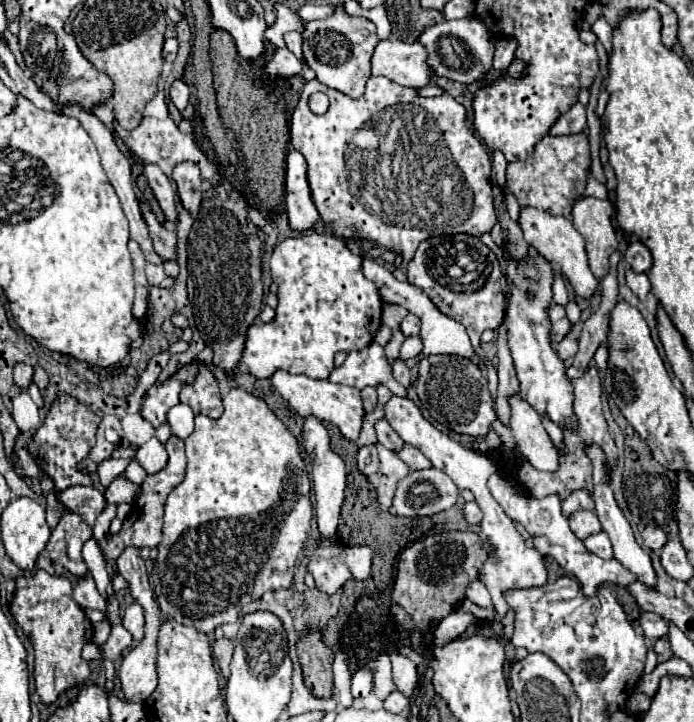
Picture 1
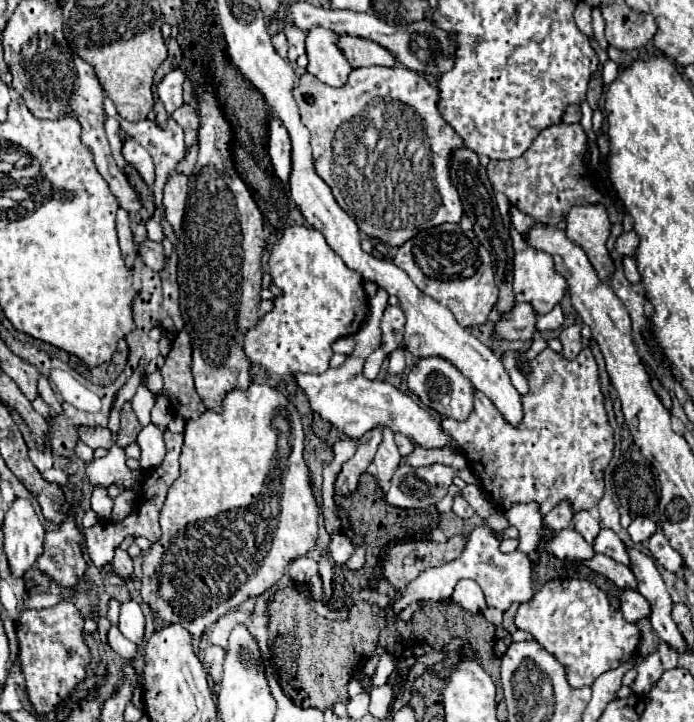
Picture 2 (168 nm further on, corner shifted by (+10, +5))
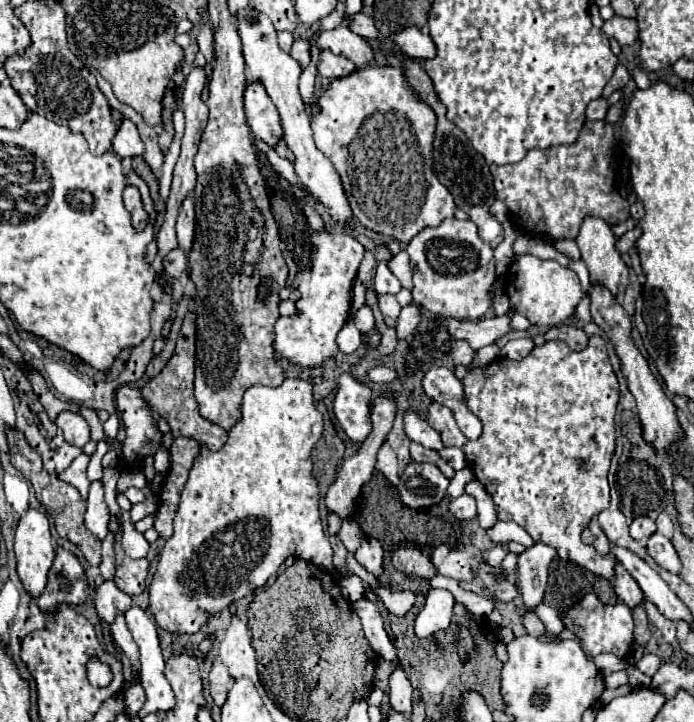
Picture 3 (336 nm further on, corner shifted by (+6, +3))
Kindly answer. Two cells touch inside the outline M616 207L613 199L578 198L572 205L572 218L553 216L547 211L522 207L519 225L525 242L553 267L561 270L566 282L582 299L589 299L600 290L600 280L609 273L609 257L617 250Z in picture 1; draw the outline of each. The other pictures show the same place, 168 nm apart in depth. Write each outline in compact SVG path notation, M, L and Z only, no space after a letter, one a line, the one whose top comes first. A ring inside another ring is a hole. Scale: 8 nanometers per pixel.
M578 198L572 205L572 223L585 239L589 265L597 280L609 273L609 257L618 247L615 214L611 198Z
M522 207L518 222L531 250L561 270L562 276L578 297L587 300L600 290L600 280L595 278L589 265L585 239L573 226L572 218L553 216L533 207Z

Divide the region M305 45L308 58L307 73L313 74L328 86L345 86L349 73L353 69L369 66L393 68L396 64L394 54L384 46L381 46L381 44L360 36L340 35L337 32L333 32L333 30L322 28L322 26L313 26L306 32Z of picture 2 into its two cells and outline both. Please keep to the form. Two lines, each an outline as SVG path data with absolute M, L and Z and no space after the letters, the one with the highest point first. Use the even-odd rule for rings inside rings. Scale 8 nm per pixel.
M313 26L306 32L307 73L313 74L328 86L345 86L353 68L337 42L340 34L333 30Z
M343 34L337 44L353 69L369 66L393 68L396 64L394 54L373 40Z

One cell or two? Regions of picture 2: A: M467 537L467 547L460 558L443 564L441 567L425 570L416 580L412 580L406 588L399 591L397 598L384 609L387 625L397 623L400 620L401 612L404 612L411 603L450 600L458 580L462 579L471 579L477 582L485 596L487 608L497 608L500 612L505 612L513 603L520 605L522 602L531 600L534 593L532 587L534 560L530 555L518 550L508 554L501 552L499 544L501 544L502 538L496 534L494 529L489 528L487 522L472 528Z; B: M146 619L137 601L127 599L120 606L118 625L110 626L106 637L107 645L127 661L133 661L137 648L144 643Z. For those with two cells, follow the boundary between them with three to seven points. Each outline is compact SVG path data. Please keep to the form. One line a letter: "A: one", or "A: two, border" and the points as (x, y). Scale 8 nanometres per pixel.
A: one
B: two, border (118, 625), (118, 629), (129, 640), (138, 645)

